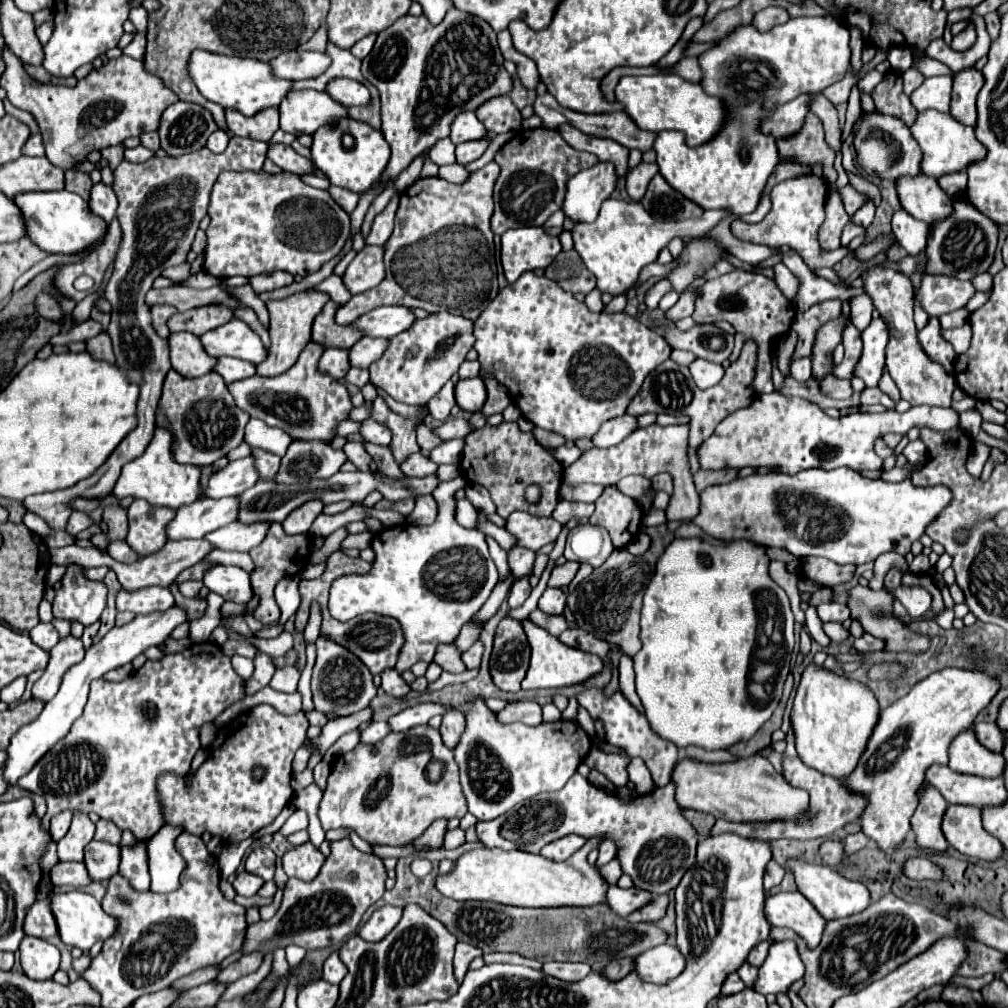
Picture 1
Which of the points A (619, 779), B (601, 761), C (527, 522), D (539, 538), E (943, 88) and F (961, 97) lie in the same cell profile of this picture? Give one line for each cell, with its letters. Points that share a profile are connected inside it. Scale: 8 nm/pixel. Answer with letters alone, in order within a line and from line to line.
A B
C D
E
F

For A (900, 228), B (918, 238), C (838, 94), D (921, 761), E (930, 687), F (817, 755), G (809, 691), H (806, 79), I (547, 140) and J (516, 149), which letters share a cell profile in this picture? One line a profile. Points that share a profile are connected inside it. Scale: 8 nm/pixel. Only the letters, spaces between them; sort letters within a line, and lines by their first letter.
A B
C
D E
F G
H
I J

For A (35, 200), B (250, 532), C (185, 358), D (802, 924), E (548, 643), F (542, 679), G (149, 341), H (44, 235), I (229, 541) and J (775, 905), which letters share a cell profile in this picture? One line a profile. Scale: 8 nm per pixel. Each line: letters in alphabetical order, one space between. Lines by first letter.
A H
B I
C
D J
E F
G

